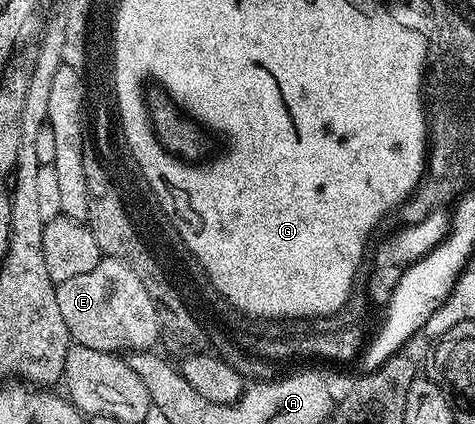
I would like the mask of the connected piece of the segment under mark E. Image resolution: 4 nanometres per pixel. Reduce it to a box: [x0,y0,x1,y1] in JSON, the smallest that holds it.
[57,258,157,353]

